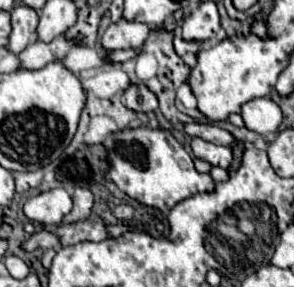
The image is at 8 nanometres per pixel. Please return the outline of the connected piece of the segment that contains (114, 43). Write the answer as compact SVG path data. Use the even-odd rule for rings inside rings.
M121 18L115 24L109 24L105 30L101 44L105 50L127 50L127 48L141 48L149 34L149 26L141 22L129 22Z

